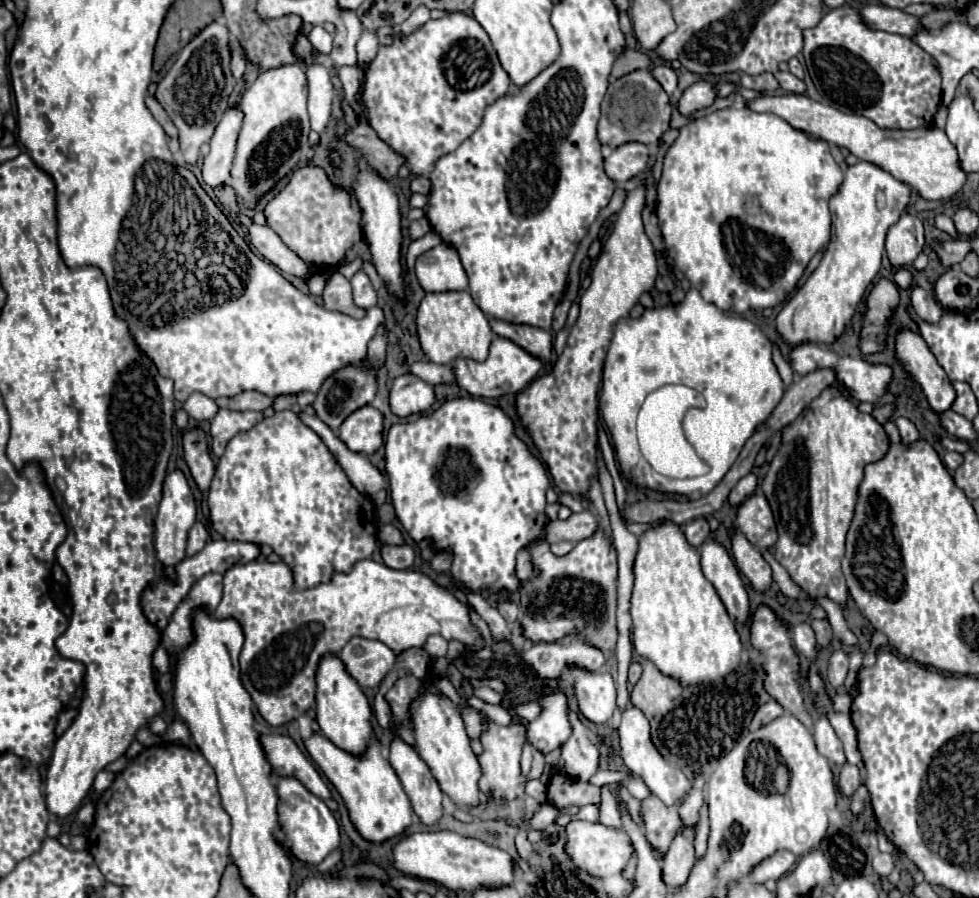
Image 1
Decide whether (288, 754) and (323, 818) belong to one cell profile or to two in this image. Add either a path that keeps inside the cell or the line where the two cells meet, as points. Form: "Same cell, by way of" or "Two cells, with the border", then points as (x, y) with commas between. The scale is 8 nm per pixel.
Two cells, with the border (275, 779), (278, 779), (280, 776), (296, 777), (313, 795), (324, 800)

